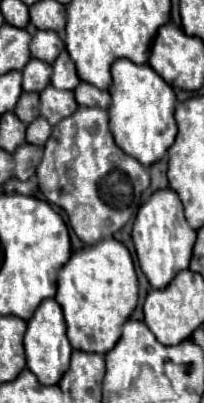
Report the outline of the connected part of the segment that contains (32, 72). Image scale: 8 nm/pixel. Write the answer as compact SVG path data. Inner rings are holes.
M33 57L21 73L23 73L23 91L37 91L39 93L49 85L53 67L49 63L43 63L41 59Z

